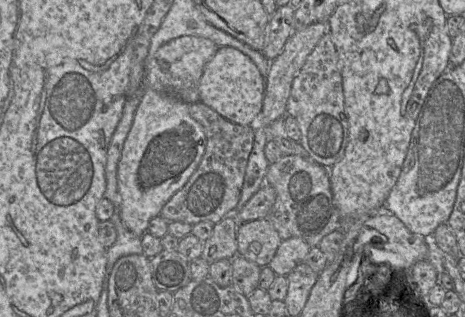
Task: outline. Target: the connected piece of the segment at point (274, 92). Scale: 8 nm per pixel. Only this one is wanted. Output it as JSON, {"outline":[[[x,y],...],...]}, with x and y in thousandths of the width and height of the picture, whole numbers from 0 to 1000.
{"outline":[[[682,69],[652,91],[637,95],[613,136],[604,167],[578,199],[578,230],[572,243],[572,281],[559,360],[561,391],[581,391],[617,363],[615,328],[624,300],[628,259],[654,205],[662,174],[703,104],[708,104],[703,69]]]}

